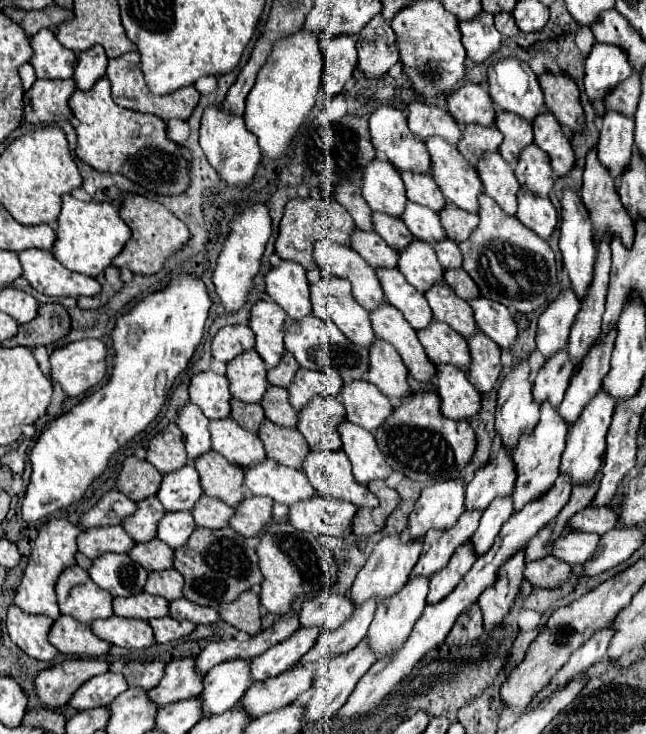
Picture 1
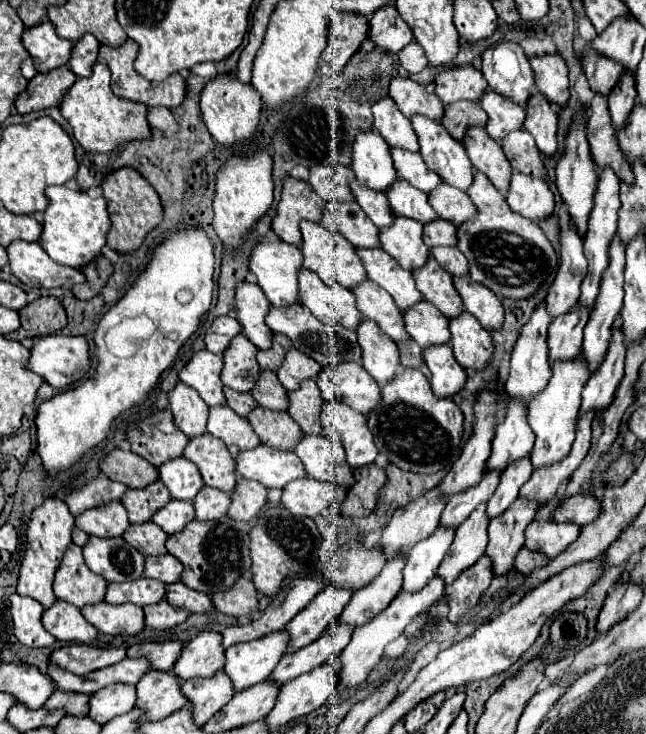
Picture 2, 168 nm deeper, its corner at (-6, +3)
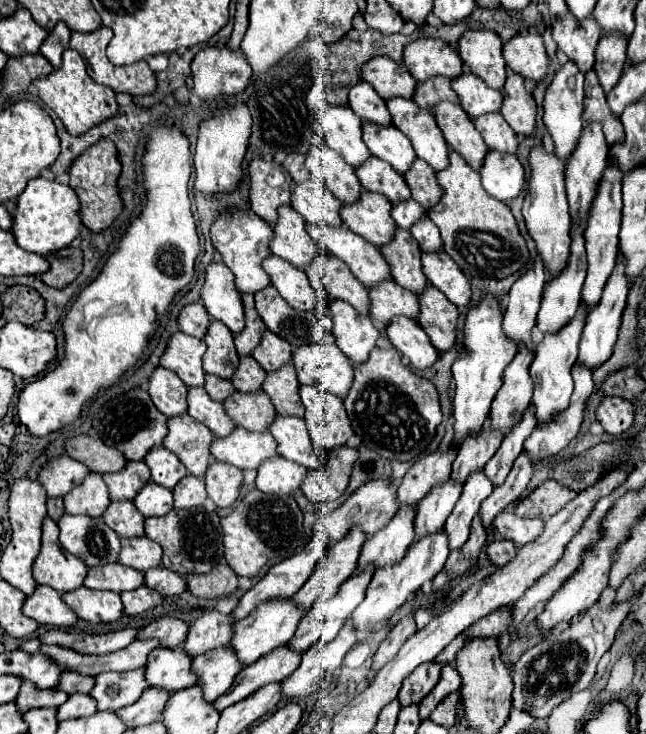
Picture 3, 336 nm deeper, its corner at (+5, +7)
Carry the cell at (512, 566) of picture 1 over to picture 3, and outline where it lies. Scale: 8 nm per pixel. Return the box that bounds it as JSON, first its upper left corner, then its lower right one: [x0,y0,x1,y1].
[481,452,533,528]

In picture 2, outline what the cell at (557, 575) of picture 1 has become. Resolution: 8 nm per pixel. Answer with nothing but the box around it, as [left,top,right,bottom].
[516,548,538,574]

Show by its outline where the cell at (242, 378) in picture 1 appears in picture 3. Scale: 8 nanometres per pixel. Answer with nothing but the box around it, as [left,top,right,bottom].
[203,320,239,378]

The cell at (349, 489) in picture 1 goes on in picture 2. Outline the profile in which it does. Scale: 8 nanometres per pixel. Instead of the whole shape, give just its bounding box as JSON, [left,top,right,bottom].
[294,434,356,488]

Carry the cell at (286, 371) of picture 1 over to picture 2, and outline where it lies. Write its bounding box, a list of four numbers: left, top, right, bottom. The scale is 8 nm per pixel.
[258,334,292,372]

